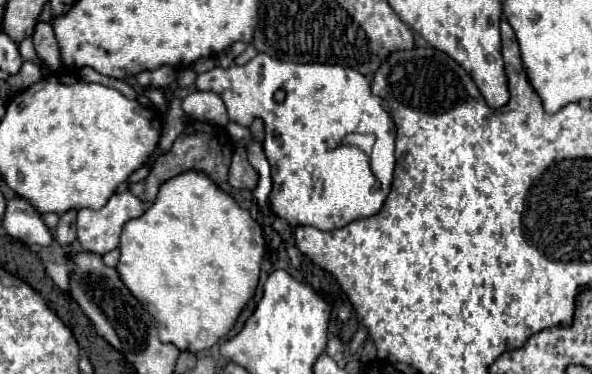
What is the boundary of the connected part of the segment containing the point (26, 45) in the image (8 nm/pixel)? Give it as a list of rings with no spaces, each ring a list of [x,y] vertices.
[[[25,37],[21,43],[19,43],[19,51],[23,55],[23,59],[29,59],[33,63],[39,63],[37,55],[35,55],[35,49],[33,49],[33,39],[31,37]]]

